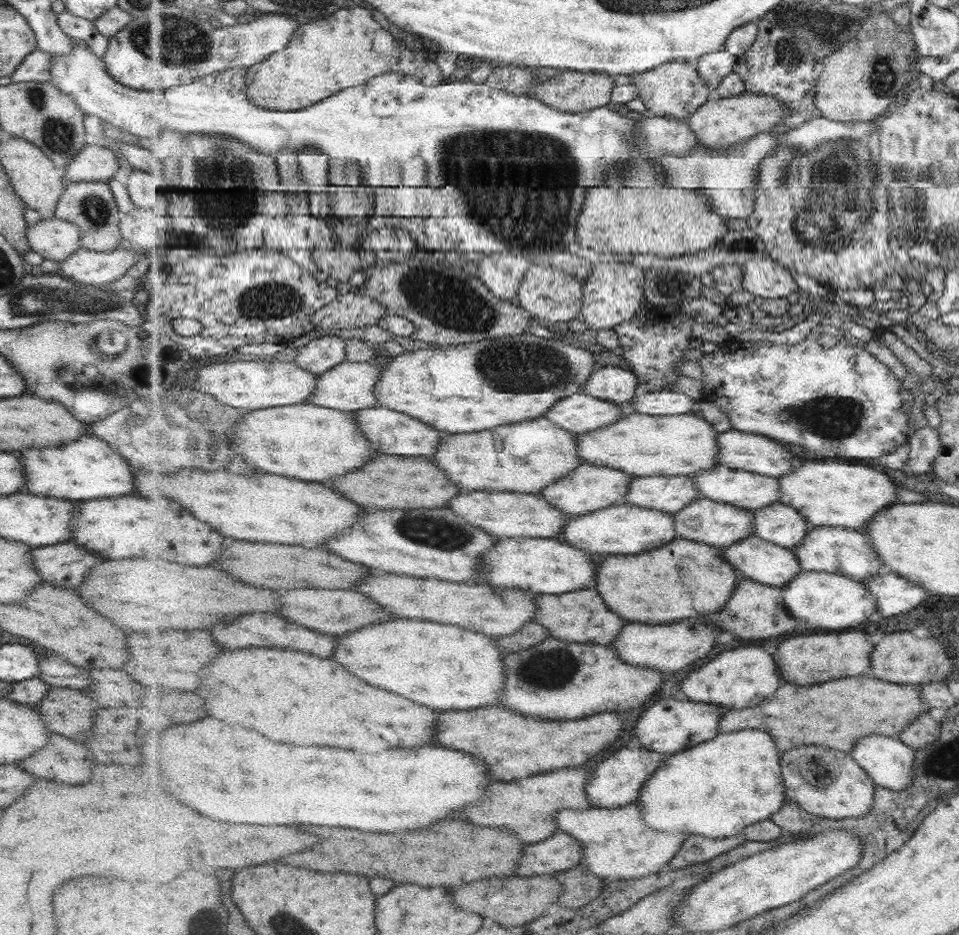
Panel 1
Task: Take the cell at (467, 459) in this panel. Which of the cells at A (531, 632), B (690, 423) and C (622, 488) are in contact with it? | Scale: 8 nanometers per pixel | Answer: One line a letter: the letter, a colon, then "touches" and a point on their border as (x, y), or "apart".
A: apart
B: touches (577, 448)
C: touches (561, 478)

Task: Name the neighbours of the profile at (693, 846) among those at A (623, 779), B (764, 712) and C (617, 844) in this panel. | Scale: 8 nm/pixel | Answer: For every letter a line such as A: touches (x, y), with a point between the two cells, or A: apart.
A: apart
B: apart
C: touches (678, 851)

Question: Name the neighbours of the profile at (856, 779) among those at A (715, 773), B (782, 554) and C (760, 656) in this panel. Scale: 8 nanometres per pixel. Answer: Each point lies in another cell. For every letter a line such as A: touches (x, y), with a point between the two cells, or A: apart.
A: touches (783, 777)
B: apart
C: apart

